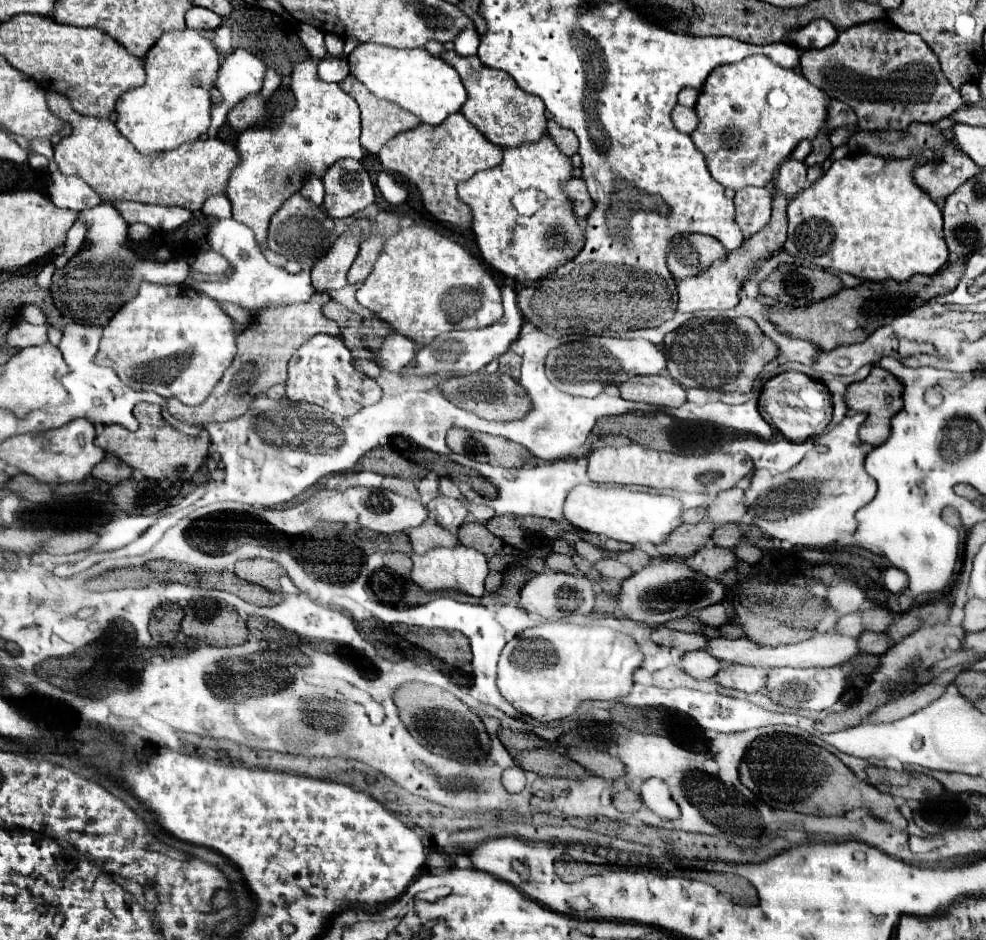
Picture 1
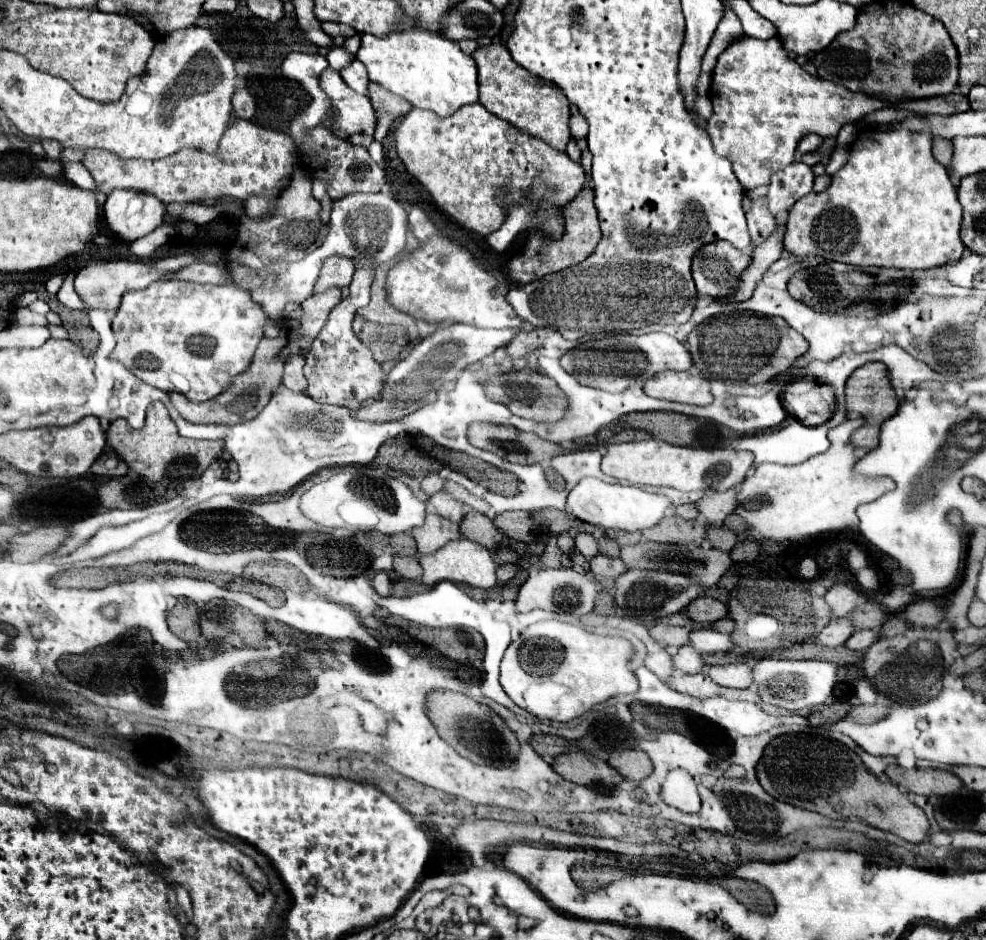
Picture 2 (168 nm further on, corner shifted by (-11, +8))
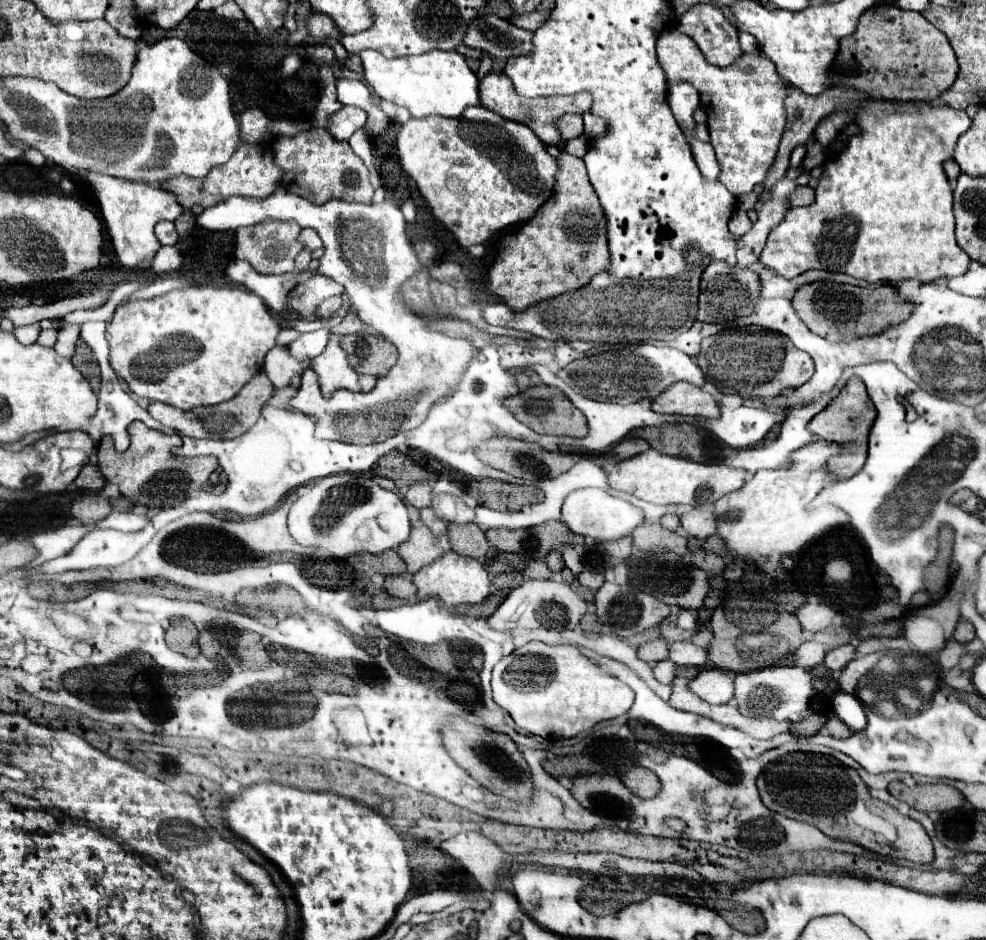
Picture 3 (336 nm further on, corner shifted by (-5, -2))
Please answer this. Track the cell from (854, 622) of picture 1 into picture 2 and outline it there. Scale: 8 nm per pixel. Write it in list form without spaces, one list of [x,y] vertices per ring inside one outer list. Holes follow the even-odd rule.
[[[834,618],[830,624],[818,634],[816,644],[818,646],[840,646],[844,644],[854,632],[854,626],[848,618]]]

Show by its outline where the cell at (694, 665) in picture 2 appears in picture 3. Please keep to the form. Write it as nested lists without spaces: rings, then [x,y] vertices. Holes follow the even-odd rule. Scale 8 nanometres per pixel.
[[[662,660],[654,666],[654,676],[658,682],[662,684],[672,684],[672,680],[676,678],[676,664],[670,664],[670,660]]]

